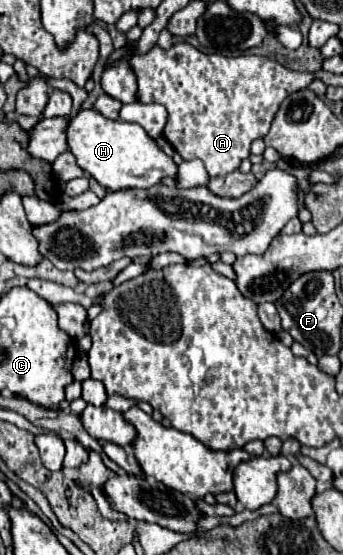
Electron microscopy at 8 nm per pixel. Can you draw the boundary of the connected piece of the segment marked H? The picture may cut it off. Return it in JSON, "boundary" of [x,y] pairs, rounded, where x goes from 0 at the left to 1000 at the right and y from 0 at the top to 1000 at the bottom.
{"boundary":[[[236,195],[195,223],[195,267],[224,285],[224,299],[259,310],[312,342],[347,339],[434,339],[464,332],[475,317],[510,317],[510,292],[481,281],[446,249],[405,223],[318,216],[277,195]]]}

